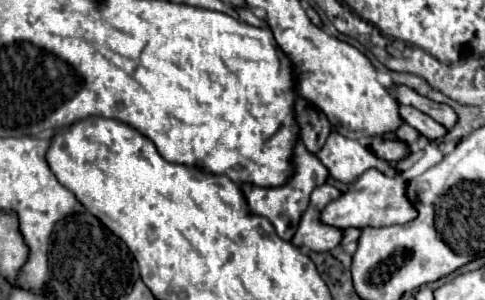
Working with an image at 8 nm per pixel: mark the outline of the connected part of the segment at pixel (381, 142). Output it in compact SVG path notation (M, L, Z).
M382 136L372 138L370 148L372 148L372 152L378 158L382 158L386 162L404 160L408 156L408 152L410 152L410 148L408 148L406 142L402 142L402 140L388 140L388 138L382 138Z

